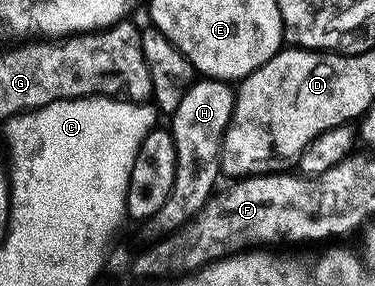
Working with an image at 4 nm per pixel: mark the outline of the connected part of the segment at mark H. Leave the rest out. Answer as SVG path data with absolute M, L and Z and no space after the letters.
M199 79L185 91L185 99L181 99L177 111L170 114L169 132L175 140L177 171L171 197L165 199L165 207L154 215L153 224L157 228L181 230L212 200L216 192L215 180L221 177L223 136L234 115L236 96L236 90L226 81Z

